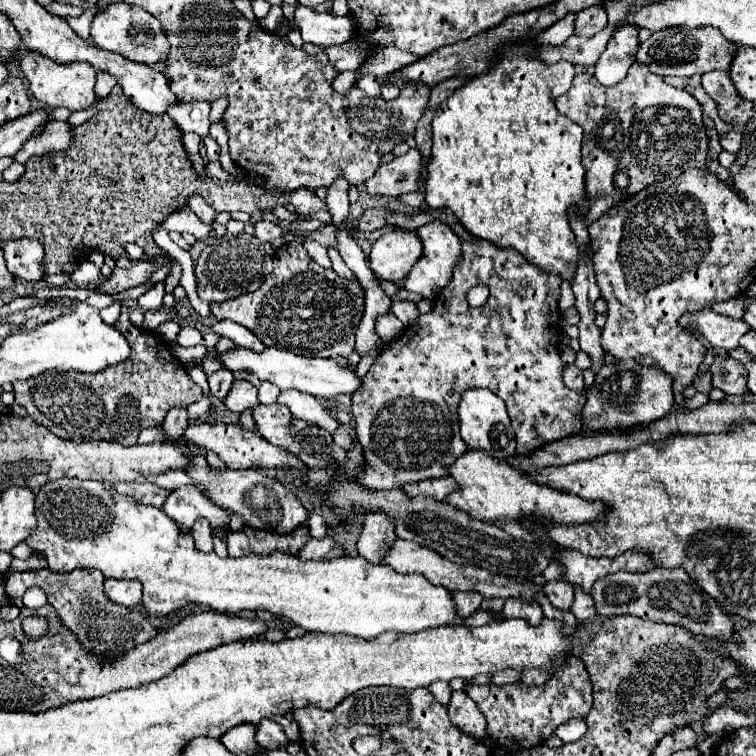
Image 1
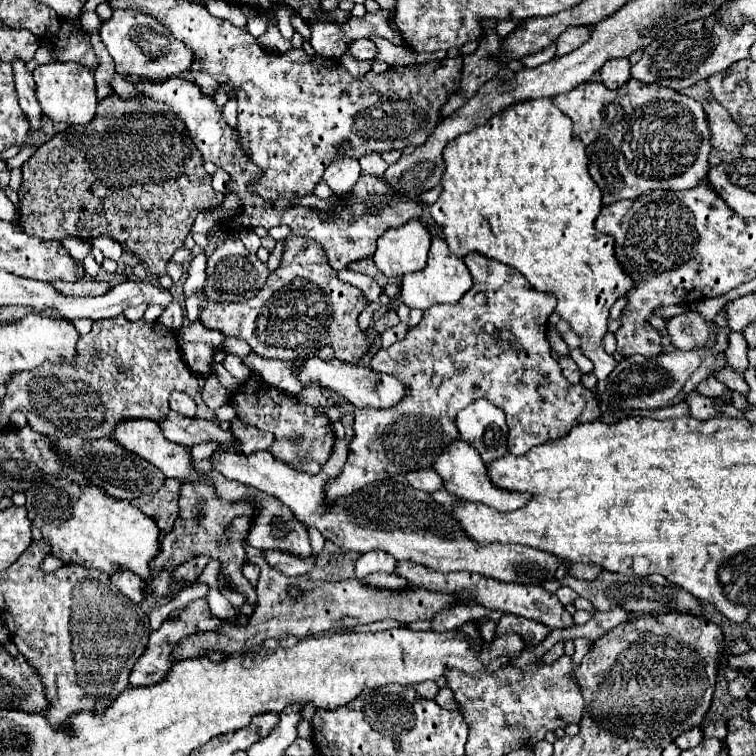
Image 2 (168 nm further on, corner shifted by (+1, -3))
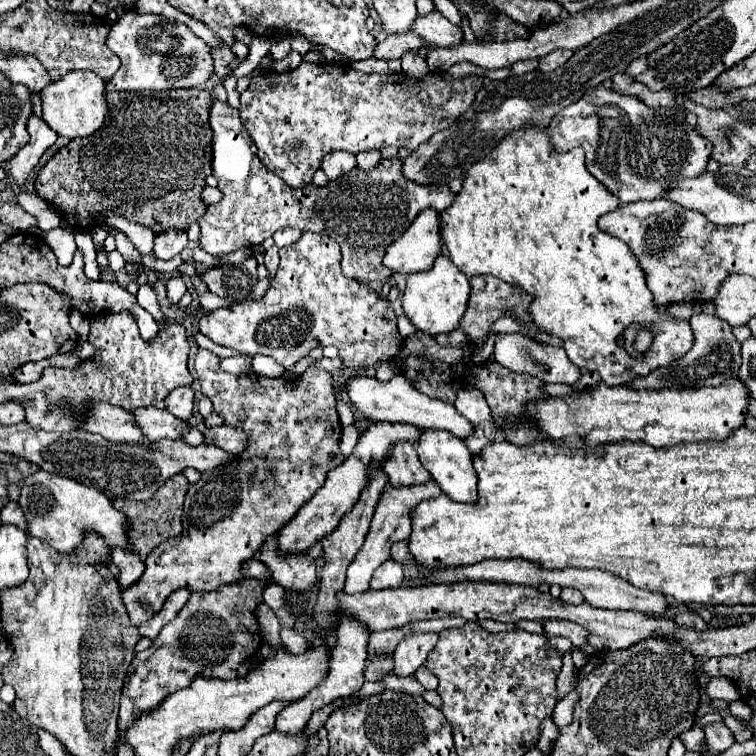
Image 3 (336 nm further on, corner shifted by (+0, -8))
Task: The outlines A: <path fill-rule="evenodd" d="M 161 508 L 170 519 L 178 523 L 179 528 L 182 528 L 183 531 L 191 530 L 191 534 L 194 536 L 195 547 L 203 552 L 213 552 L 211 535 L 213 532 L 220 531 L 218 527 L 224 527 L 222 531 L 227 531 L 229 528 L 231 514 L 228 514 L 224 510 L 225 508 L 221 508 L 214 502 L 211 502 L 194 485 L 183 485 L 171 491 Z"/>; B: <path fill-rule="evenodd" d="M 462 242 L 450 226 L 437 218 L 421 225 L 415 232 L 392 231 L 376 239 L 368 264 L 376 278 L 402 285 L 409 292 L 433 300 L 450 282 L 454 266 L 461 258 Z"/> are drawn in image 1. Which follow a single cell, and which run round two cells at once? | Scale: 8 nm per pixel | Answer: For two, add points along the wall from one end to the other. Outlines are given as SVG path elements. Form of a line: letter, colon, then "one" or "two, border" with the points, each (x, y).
A: two, border (191, 529), (193, 524), (203, 517), (215, 531)
B: two, border (415, 231), (422, 250), (420, 256), (413, 263), (401, 282), (402, 284)

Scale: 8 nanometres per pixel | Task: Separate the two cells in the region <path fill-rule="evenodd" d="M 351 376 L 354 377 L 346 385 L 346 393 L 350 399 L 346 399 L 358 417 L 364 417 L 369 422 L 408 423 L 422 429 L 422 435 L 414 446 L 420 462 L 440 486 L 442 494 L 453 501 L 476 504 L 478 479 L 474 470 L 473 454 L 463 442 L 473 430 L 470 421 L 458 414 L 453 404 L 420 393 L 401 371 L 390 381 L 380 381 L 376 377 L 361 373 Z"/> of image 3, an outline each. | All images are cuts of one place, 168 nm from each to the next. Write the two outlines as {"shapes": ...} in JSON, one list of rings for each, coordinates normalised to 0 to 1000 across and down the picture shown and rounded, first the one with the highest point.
{"shapes":[[[[530,491],[521,496],[516,504],[503,504],[497,499],[488,499],[478,493],[466,495],[464,497],[468,499],[458,509],[458,520],[460,520],[463,528],[459,525],[458,528],[474,552],[481,552],[488,558],[540,560],[558,569],[581,567],[593,570],[597,575],[603,575],[603,578],[612,582],[626,569],[622,557],[606,548],[599,534],[556,520],[542,508],[540,500]]],[[[581,567],[560,569],[556,581],[548,587],[556,611],[582,643],[586,655],[608,665],[632,664],[632,634],[627,622],[626,601],[614,589],[612,581]]]]}

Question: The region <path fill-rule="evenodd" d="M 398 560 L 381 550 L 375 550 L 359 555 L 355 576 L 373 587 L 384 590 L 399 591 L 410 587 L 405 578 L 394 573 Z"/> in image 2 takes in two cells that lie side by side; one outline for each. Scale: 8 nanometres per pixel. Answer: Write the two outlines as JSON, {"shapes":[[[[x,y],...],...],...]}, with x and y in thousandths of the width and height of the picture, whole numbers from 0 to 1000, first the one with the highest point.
{"shapes":[[[[504,728],[476,733],[471,745],[468,765],[481,769],[489,759],[521,759],[525,745],[526,741]]],[[[489,759],[481,767],[485,772],[493,776],[508,778],[508,780],[528,782],[542,776],[541,770],[536,765],[521,759]]]]}

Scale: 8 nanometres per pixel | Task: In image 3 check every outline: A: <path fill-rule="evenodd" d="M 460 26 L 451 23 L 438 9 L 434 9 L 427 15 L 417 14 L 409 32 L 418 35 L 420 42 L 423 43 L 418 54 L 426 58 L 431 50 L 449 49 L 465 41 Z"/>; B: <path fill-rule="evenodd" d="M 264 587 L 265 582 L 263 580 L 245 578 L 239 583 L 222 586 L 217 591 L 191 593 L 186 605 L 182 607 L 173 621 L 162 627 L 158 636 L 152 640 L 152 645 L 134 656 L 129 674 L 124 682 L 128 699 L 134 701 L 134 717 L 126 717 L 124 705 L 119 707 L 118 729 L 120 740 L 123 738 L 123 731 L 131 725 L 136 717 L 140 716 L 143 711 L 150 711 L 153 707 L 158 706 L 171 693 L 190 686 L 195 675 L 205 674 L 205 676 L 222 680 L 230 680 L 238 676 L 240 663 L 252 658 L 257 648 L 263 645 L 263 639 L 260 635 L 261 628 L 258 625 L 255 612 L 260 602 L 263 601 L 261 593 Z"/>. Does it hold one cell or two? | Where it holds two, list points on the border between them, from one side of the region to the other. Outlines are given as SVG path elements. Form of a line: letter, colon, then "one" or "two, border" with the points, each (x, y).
A: one
B: one

